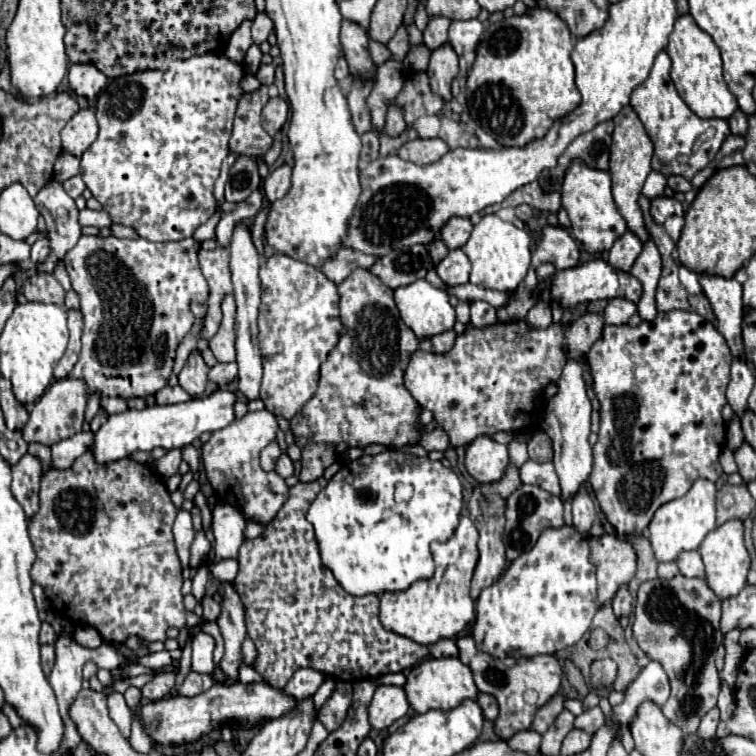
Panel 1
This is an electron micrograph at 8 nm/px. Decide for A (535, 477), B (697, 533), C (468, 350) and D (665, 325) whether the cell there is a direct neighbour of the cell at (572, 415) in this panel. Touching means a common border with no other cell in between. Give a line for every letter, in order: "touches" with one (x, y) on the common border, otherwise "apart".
A: touches (557, 477)
B: apart
C: touches (562, 371)
D: touches (591, 466)

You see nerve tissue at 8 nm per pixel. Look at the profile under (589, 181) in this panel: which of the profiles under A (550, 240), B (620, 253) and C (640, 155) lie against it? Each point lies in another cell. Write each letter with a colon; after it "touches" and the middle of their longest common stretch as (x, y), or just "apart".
A: touches (575, 239)
B: touches (616, 239)
C: touches (614, 201)

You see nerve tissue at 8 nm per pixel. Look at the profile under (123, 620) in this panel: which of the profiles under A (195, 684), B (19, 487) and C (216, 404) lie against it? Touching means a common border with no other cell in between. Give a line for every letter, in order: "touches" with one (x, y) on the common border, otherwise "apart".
A: apart
B: touches (38, 495)
C: touches (104, 462)

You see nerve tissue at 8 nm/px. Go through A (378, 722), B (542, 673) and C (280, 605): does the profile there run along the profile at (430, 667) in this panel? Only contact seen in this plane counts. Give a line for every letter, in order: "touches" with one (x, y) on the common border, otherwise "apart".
A: touches (407, 700)
B: touches (470, 672)
C: touches (418, 663)

